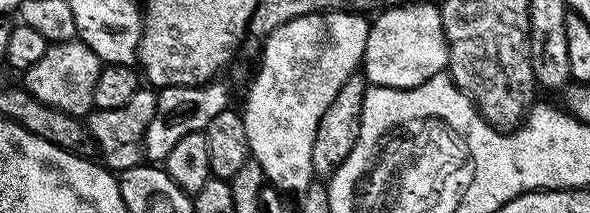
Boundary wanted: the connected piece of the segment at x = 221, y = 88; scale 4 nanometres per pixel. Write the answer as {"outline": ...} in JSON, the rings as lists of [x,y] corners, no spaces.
{"outline":[[[217,79],[202,86],[179,85],[166,87],[157,92],[158,111],[154,113],[154,119],[150,121],[150,127],[146,129],[144,136],[144,155],[149,162],[163,163],[166,155],[170,155],[170,151],[178,143],[178,139],[182,139],[185,135],[203,133],[204,128],[221,111],[230,108],[228,89],[222,82],[223,80]]]}

